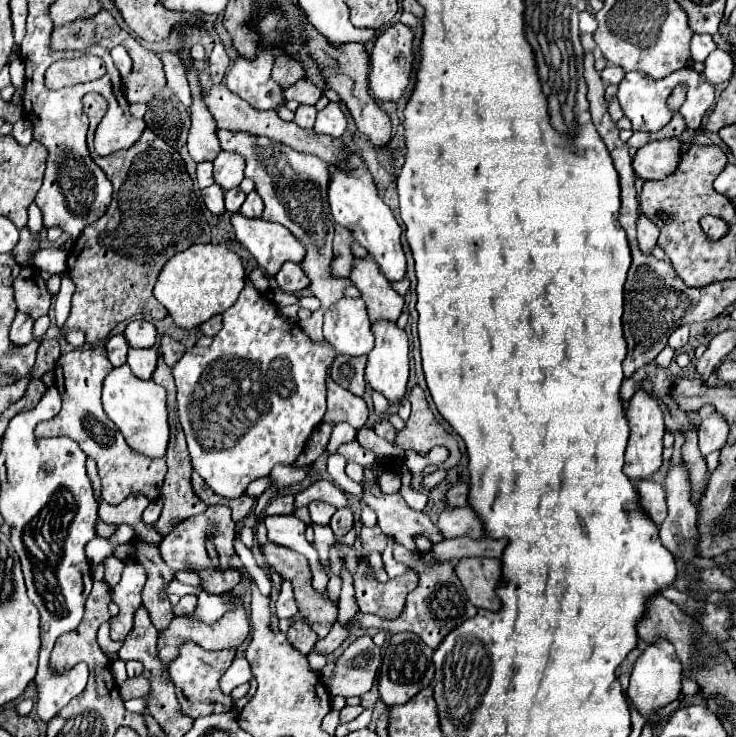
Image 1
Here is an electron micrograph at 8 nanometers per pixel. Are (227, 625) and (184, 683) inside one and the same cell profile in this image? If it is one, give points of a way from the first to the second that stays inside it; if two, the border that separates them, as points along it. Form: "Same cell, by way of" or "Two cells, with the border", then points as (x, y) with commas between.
Two cells, with the border (167, 665), (178, 655), (180, 644), (188, 640), (194, 641), (205, 651), (215, 652), (237, 648)

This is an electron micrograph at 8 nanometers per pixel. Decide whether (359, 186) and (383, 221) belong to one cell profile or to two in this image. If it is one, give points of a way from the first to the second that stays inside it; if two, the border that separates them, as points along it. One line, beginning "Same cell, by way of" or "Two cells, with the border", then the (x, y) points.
Same cell, by way of (362, 210)

